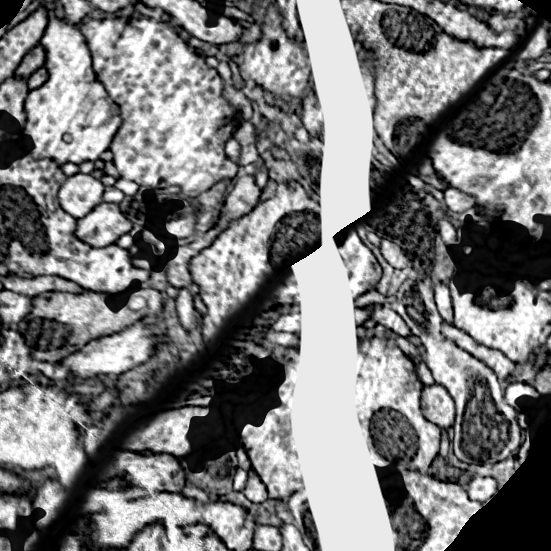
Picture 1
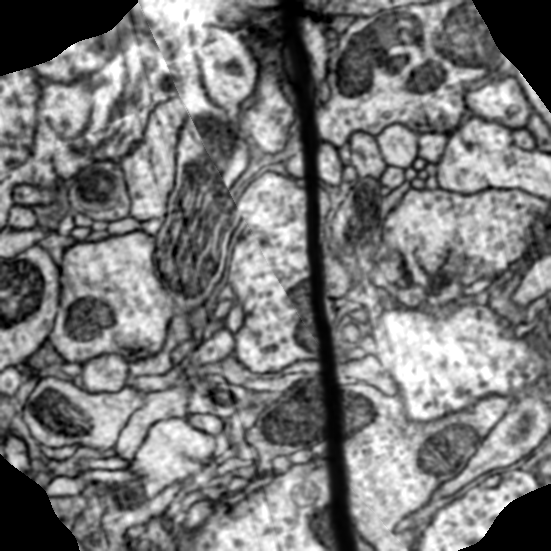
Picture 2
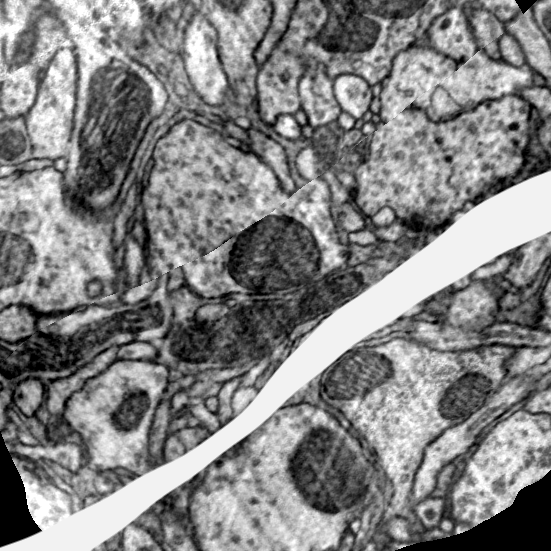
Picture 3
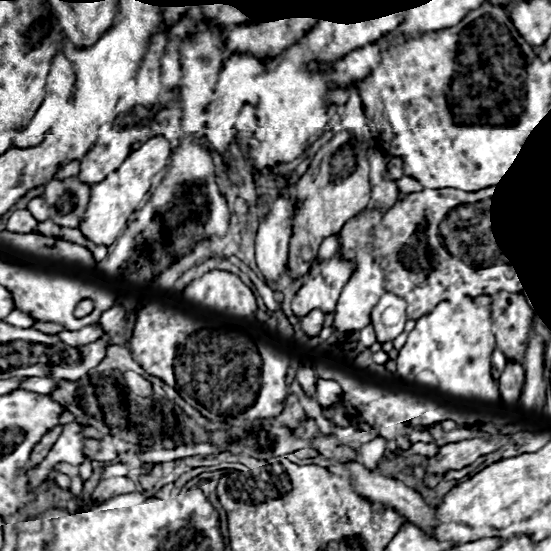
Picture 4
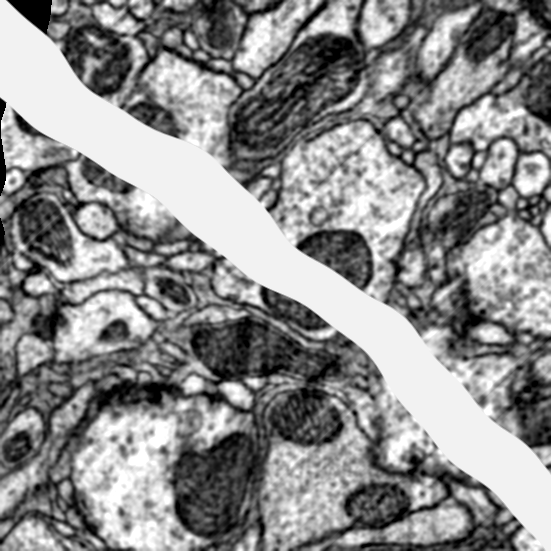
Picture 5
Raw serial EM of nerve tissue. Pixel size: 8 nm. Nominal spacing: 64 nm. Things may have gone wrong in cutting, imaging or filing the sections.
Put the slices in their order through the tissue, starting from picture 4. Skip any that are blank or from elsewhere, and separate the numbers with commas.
4, 3, 1, 5, 2

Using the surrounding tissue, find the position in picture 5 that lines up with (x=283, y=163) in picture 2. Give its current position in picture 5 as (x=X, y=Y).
(x=379, y=121)

